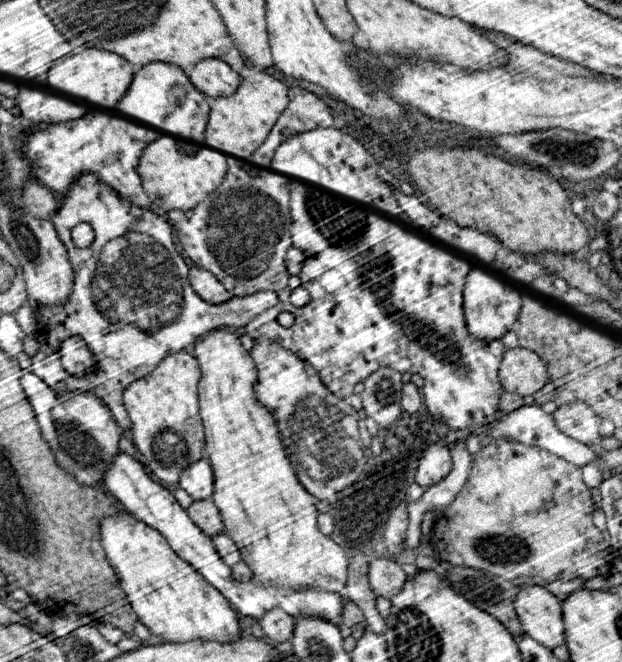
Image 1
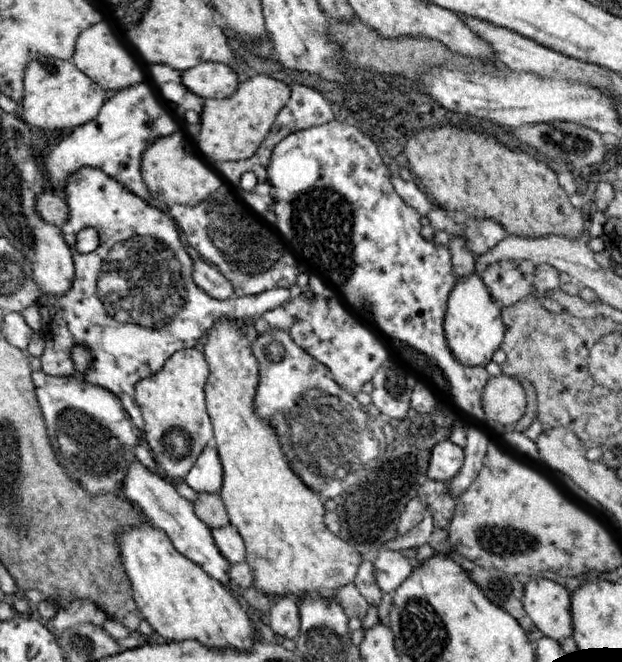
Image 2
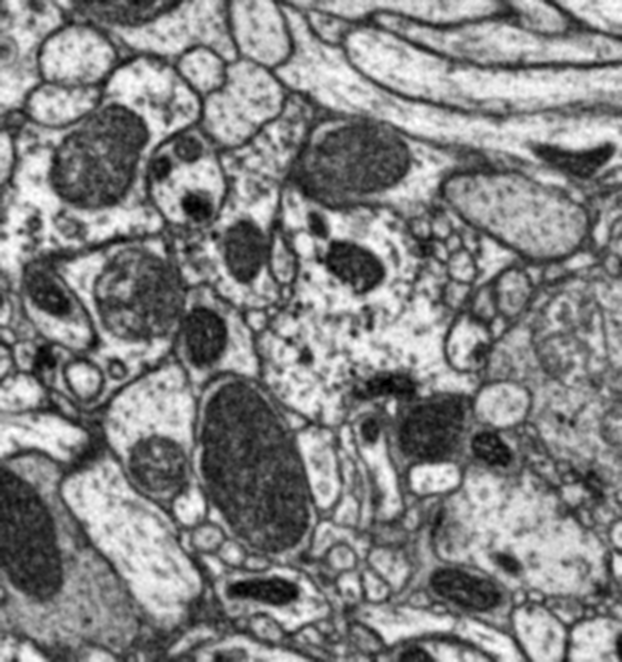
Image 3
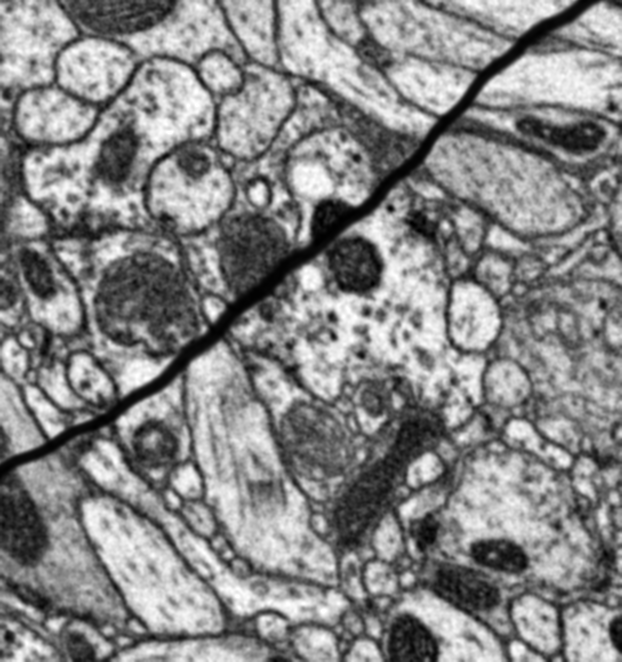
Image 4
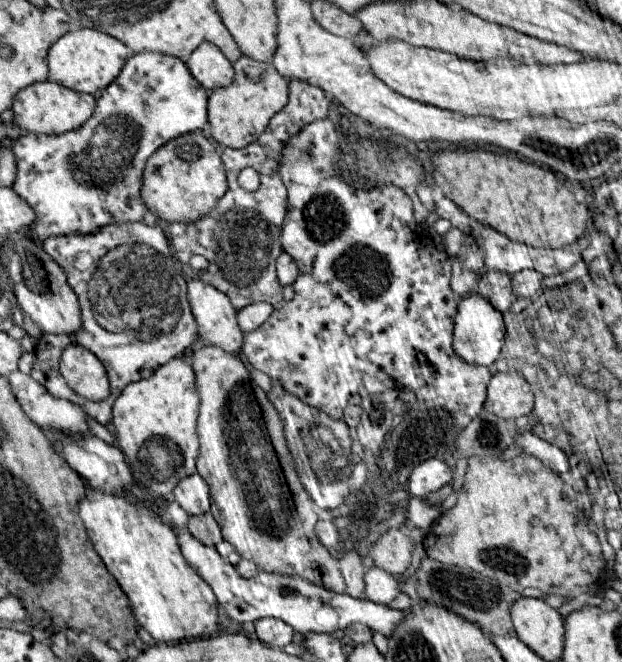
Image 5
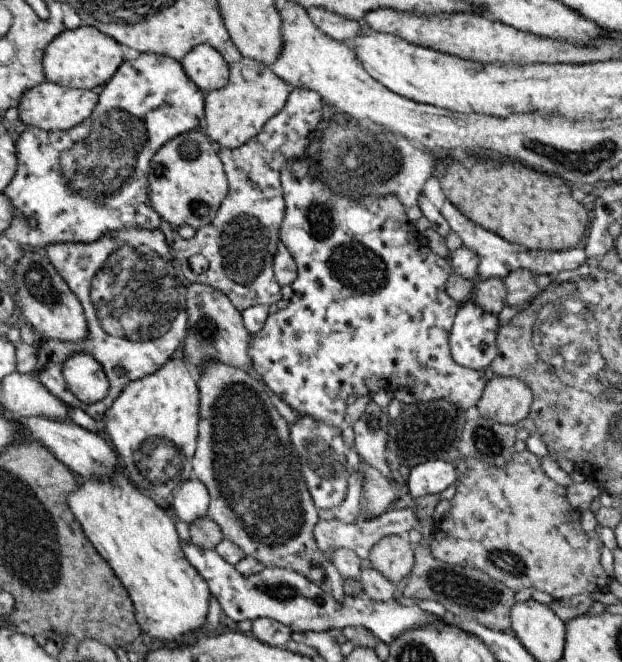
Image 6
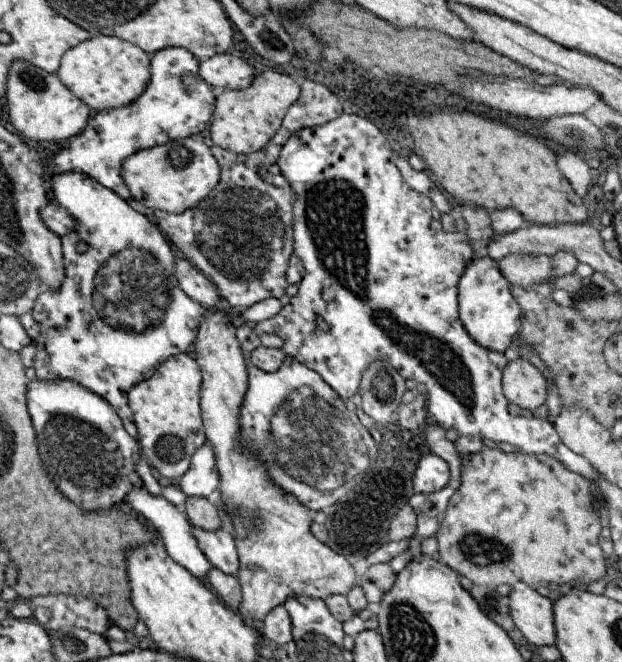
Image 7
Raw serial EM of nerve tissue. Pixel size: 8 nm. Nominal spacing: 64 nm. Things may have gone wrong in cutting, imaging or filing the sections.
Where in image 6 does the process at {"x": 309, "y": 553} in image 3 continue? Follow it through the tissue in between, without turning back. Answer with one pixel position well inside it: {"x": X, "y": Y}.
{"x": 330, "y": 534}

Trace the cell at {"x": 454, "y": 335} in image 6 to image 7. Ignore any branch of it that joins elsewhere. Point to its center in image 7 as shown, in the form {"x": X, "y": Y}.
{"x": 492, "y": 316}

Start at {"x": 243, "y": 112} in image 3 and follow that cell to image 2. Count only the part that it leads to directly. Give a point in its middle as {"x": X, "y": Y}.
{"x": 232, "y": 128}

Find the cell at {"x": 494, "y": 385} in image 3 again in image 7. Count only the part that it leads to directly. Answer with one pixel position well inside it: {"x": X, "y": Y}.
{"x": 525, "y": 386}

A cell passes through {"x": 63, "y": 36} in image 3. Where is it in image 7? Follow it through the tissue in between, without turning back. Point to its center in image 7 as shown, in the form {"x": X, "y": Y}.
{"x": 106, "y": 73}

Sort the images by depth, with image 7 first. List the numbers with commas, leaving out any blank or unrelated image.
7, 2, 1, 4, 5, 6, 3

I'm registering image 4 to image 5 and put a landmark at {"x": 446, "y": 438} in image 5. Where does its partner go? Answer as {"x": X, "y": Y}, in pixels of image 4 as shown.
{"x": 441, "y": 431}

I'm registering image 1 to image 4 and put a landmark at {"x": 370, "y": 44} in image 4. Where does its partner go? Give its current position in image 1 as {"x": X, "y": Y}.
{"x": 360, "y": 47}

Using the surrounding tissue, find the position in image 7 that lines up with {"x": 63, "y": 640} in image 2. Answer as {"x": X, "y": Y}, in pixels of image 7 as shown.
{"x": 60, "y": 643}

